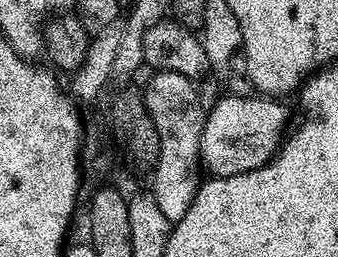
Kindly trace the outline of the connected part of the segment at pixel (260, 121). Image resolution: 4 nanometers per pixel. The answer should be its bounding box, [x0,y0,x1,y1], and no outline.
[200,94,291,179]

